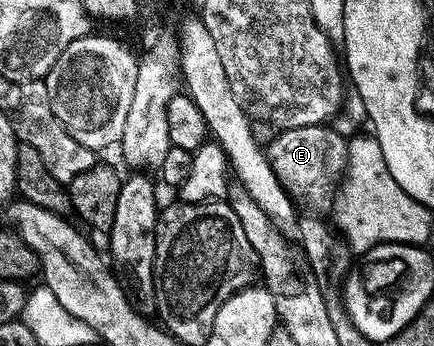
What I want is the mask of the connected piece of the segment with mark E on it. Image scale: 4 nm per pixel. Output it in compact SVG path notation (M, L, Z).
M319 123L305 127L286 127L272 144L267 144L266 154L274 177L282 185L284 192L292 202L304 207L308 213L331 212L336 202L336 192L340 189L340 180L344 178L344 169L348 166L348 139L337 128Z

